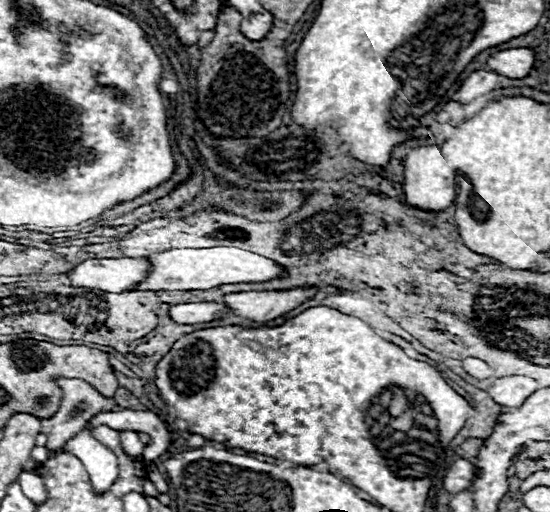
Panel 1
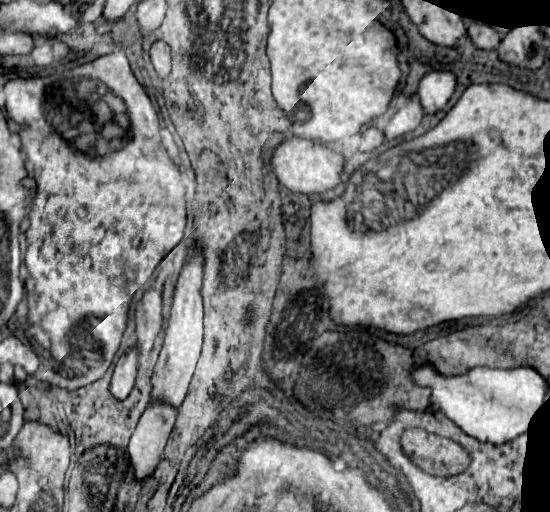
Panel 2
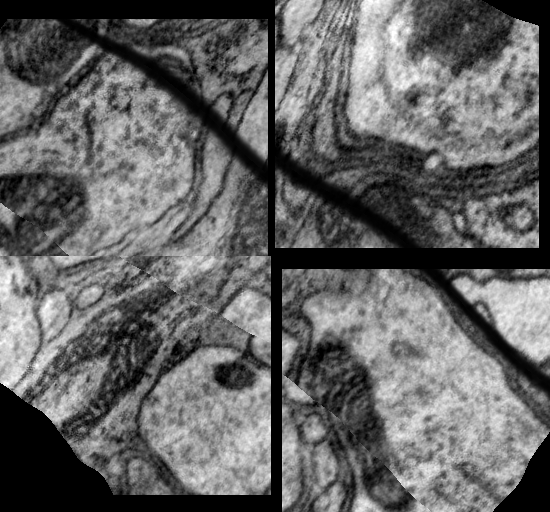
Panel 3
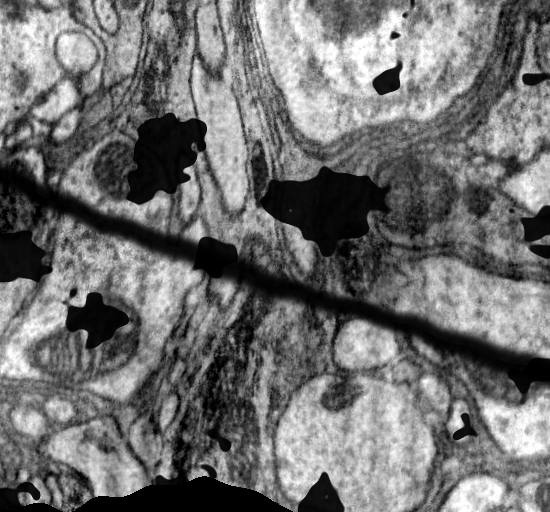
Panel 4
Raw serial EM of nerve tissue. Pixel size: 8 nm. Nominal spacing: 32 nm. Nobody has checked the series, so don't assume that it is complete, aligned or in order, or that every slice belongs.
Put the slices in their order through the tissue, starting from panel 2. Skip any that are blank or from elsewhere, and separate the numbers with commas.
2, 1, 3, 4

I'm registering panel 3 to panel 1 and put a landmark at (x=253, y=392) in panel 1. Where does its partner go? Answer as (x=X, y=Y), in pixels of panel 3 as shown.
(x=148, y=89)

